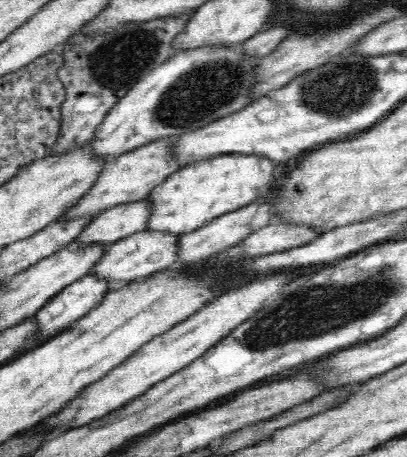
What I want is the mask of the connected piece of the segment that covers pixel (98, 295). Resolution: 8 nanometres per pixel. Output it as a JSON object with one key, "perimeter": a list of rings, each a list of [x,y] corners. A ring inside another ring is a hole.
{"perimeter":[[[94,274],[85,275],[82,279],[65,287],[60,293],[56,294],[42,309],[36,313],[36,320],[38,320],[38,328],[40,333],[26,343],[26,349],[32,349],[46,340],[57,336],[60,332],[67,330],[71,323],[78,321],[84,317],[92,308],[95,308],[103,299],[112,285],[108,280],[95,277]]]}

